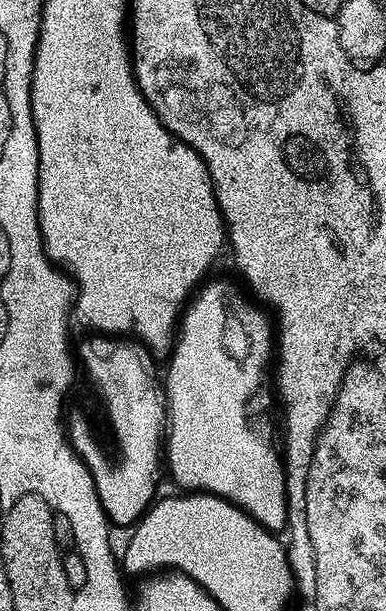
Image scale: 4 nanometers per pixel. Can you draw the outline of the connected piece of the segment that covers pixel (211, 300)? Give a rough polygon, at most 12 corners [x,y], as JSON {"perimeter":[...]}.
{"perimeter":[[239,288],[186,305],[165,380],[180,489],[286,529],[273,324]]}

